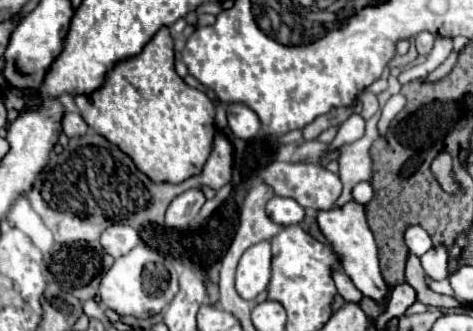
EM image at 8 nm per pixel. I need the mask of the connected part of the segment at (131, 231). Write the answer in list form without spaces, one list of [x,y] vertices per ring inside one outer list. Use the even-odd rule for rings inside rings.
[[[111,224],[101,232],[101,246],[107,254],[111,254],[113,258],[119,258],[123,254],[127,254],[131,248],[135,248],[139,244],[139,234],[135,228],[127,226],[127,224]]]

